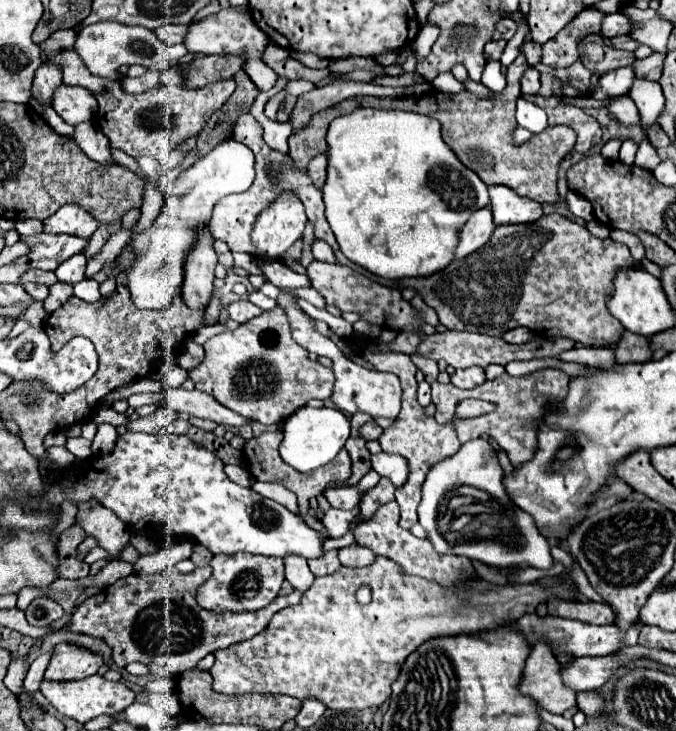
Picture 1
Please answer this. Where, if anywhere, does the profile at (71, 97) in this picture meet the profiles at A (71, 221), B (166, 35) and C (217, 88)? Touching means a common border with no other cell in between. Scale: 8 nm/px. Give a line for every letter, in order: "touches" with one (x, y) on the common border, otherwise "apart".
A: apart
B: apart
C: touches (87, 89)

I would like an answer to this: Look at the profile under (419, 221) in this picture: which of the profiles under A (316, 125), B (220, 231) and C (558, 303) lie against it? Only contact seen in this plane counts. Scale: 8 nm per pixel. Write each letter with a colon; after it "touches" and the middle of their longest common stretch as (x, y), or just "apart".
A: touches (330, 123)
B: touches (328, 221)
C: touches (427, 274)

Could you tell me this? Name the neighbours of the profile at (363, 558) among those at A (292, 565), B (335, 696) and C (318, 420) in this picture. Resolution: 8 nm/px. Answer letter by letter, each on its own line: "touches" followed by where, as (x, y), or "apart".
A: apart
B: touches (359, 567)
C: apart

